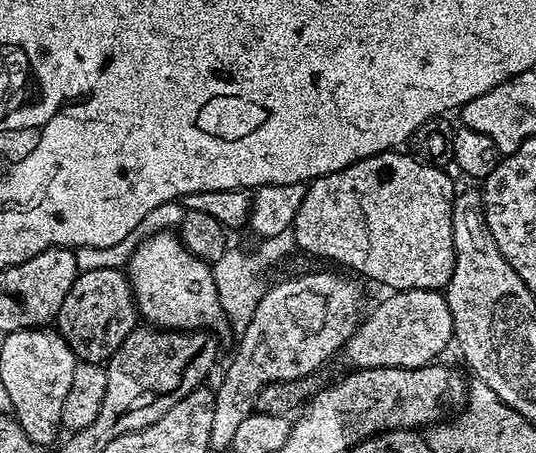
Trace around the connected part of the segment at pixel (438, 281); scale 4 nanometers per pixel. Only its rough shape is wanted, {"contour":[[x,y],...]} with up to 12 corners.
{"contour":[[387,150],[307,186],[296,244],[387,290],[455,267],[446,169]]}

